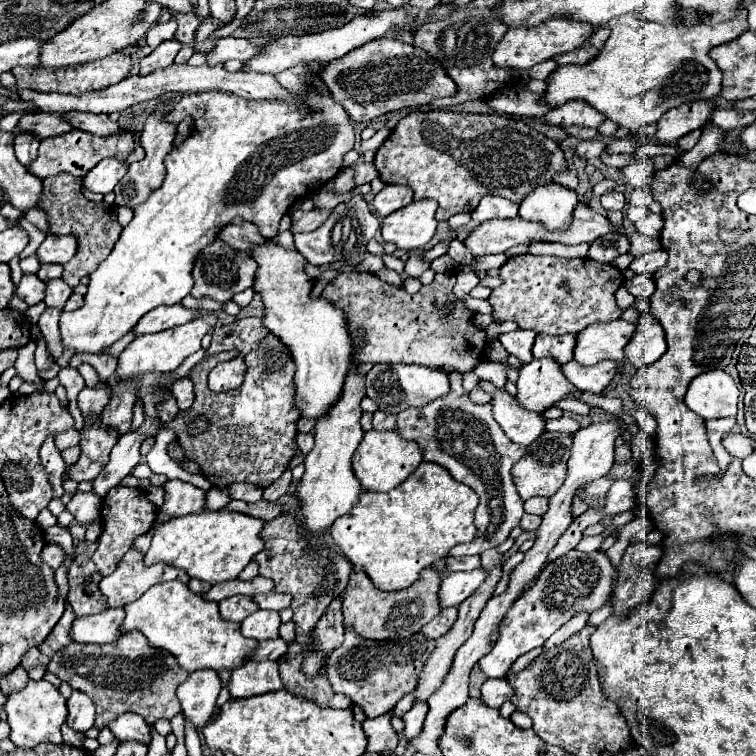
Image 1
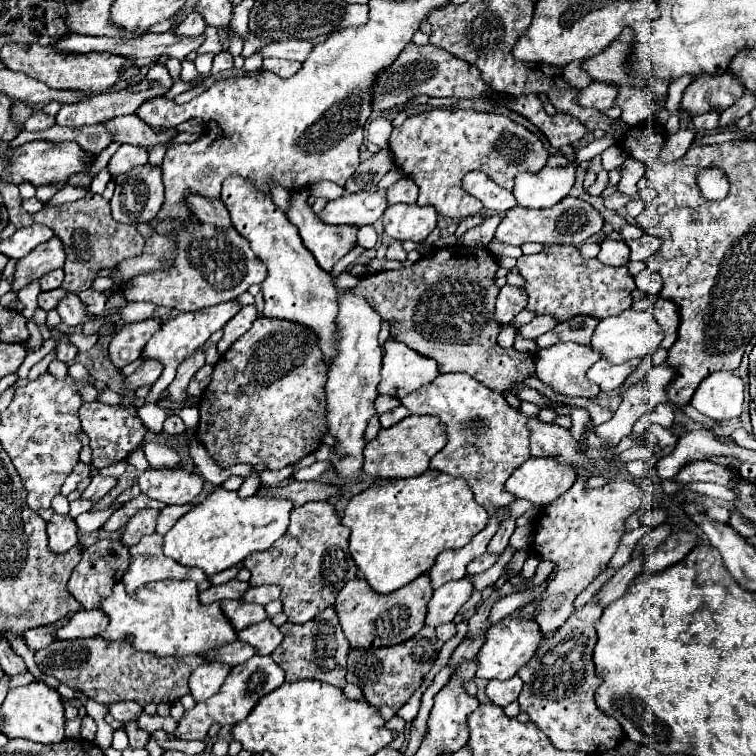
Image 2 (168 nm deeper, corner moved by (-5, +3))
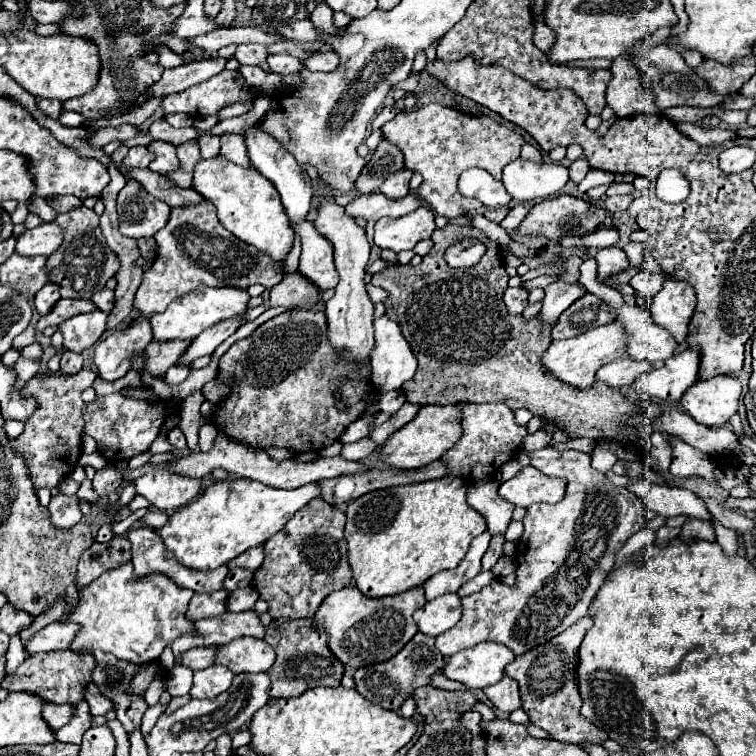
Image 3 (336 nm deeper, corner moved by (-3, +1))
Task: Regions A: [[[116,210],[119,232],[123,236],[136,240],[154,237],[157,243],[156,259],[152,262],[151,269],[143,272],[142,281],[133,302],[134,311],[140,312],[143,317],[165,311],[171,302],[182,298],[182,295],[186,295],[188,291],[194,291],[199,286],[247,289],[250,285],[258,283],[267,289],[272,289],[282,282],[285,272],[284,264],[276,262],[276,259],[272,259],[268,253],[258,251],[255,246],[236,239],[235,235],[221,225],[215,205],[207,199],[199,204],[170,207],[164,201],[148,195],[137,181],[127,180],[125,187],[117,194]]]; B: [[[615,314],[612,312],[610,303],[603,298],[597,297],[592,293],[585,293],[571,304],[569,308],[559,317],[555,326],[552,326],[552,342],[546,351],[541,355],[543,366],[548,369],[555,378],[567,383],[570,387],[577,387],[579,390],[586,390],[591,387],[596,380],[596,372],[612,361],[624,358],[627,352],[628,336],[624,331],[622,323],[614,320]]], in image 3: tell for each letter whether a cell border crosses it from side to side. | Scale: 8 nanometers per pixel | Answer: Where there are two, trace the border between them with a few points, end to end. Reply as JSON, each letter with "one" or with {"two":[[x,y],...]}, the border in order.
{"A":{"two":[[171,207],[166,224],[153,236]]},"B":{"two":[[613,320],[593,326],[576,336],[552,340]]}}

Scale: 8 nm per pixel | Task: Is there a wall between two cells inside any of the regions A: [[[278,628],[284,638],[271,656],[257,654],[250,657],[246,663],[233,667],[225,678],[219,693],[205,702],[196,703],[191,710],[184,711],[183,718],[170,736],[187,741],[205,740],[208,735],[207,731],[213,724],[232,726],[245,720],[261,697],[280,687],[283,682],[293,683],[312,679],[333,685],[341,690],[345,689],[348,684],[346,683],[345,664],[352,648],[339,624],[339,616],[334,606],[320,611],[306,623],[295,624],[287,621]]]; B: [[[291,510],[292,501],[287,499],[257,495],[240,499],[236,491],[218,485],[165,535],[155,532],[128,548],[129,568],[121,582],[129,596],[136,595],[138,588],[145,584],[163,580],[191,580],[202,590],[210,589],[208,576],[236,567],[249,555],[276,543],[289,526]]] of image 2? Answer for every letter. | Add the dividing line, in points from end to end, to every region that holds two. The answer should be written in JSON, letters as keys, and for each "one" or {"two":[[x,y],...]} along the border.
{"A":{"two":[[270,656],[283,670],[285,681]]},"B":{"two":[[164,535],[161,548],[166,556],[186,566],[200,568],[207,576]]}}

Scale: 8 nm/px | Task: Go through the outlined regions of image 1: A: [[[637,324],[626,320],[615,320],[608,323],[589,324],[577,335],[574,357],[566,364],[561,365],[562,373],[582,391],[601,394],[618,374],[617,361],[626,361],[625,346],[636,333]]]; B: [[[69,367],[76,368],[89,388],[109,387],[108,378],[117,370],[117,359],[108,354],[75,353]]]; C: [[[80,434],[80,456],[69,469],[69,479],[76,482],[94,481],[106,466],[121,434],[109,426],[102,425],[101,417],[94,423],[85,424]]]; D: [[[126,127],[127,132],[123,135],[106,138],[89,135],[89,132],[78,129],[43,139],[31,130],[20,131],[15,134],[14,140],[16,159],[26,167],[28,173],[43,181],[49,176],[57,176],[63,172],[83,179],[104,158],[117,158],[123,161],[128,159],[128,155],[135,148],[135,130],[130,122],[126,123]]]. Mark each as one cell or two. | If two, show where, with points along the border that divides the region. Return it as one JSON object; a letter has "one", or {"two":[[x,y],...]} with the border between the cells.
{"A":{"two":[[573,359],[584,365],[592,365],[604,359],[616,361]]},"B":{"two":[[76,368],[86,362],[106,381]]},"C":"one","D":{"two":[[41,139],[36,149],[35,157],[24,166]]}}

